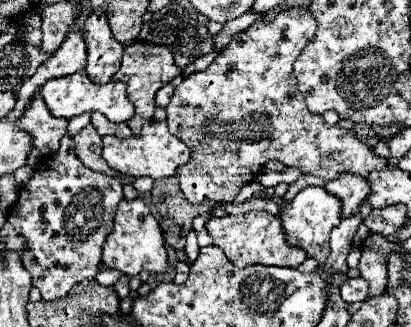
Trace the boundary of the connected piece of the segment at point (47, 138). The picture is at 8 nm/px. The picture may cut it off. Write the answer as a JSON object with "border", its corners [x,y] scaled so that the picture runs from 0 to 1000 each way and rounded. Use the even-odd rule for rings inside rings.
{"border":[[[80,294],[61,343],[41,361],[41,385],[80,422],[80,446],[109,477],[129,477],[144,459],[144,434],[163,404],[163,367],[129,355],[100,294]]]}

